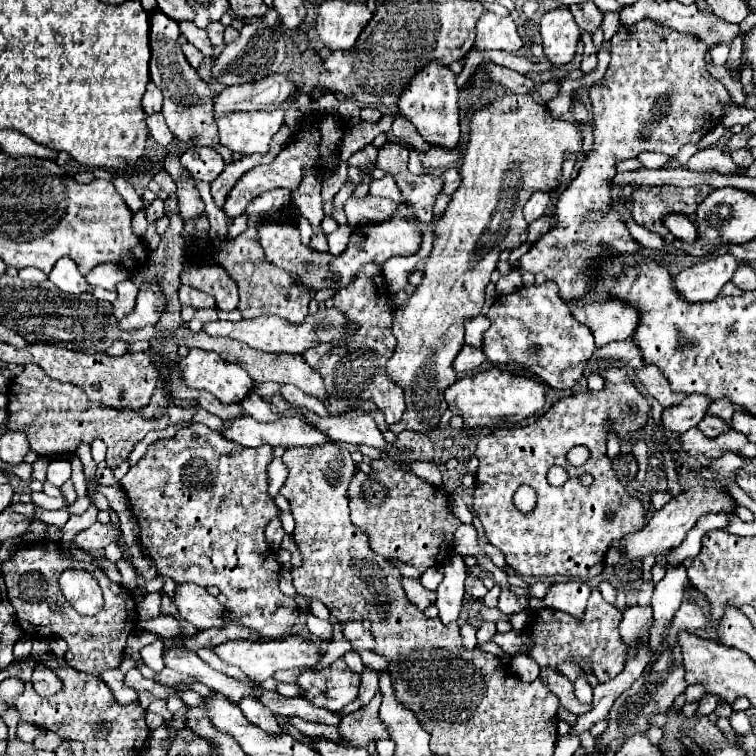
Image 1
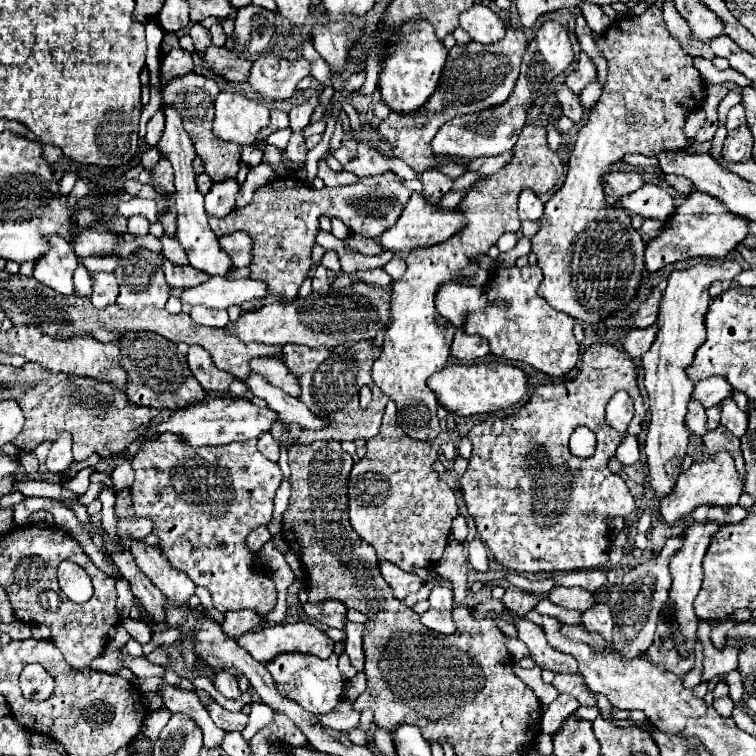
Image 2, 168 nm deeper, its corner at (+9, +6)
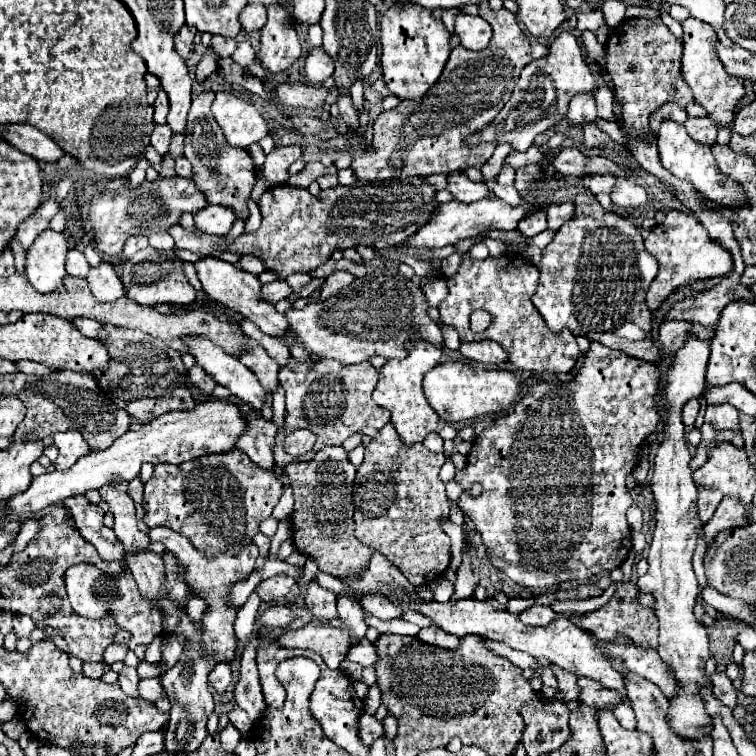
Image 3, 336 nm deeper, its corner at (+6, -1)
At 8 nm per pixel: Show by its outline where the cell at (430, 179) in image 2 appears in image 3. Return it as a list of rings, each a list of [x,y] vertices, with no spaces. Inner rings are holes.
[[[456,171],[448,177],[446,189],[454,195],[456,201],[462,201],[462,203],[474,203],[474,201],[486,199],[490,195],[490,187],[486,183],[474,183],[460,171]]]

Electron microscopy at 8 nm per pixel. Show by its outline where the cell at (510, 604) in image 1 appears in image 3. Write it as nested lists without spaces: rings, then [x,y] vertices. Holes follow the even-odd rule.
[[[534,605],[534,607],[526,609],[524,613],[520,613],[520,619],[532,627],[546,627],[556,617],[558,617],[558,613],[554,613],[550,607],[544,607],[544,605]]]

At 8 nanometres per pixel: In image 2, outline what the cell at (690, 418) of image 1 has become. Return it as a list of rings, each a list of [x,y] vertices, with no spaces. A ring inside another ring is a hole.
[[[713,376],[709,380],[701,380],[695,390],[693,390],[693,400],[701,402],[705,408],[711,408],[715,404],[719,404],[723,398],[731,396],[733,388],[727,384],[725,378]]]

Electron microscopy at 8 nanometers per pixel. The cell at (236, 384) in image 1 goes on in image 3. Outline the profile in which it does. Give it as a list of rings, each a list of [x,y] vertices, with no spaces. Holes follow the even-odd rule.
[[[196,365],[188,371],[188,381],[190,381],[190,385],[194,385],[206,393],[212,393],[212,389],[216,387],[216,383],[212,383],[212,379],[208,379],[208,375],[204,375],[204,371],[200,371],[200,367],[196,367]]]

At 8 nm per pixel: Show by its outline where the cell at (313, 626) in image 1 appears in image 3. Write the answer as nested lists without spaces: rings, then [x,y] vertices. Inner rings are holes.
[[[362,639],[358,645],[352,645],[352,651],[348,651],[348,661],[360,663],[362,667],[374,665],[378,661],[376,647],[368,639]]]

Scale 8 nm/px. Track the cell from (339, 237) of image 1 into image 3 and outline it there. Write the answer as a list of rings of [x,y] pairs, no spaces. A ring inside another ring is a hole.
[[[336,271],[332,273],[326,283],[322,285],[322,293],[320,293],[320,301],[326,301],[328,297],[340,293],[344,287],[348,287],[350,283],[354,281],[354,275],[352,273],[346,273],[346,271]]]

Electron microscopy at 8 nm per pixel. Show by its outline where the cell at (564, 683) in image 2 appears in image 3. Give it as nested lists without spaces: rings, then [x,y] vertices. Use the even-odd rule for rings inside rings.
[[[580,677],[578,683],[580,683],[580,701],[590,705],[590,707],[602,709],[602,707],[608,707],[608,705],[622,703],[622,695],[618,691],[610,691],[610,689],[602,687],[600,683],[596,683],[594,679]]]

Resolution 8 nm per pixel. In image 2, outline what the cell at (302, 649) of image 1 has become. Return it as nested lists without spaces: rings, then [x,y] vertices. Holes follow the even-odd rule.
[[[309,622],[275,624],[259,632],[245,632],[235,640],[261,664],[271,662],[283,652],[301,652],[319,658],[329,658],[335,646],[331,638],[327,638],[319,628]]]

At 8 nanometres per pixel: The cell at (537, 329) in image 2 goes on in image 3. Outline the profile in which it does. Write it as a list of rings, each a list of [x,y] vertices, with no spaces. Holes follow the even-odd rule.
[[[464,253],[458,271],[450,279],[446,279],[446,283],[448,297],[438,305],[438,323],[454,327],[460,333],[462,343],[476,341],[480,337],[492,339],[508,351],[510,363],[514,363],[518,369],[534,373],[568,373],[576,365],[580,355],[576,337],[570,331],[552,333],[530,301],[538,287],[538,269],[522,255],[502,253],[498,257],[490,255],[484,261],[474,261],[468,253]],[[476,309],[484,309],[492,315],[490,327],[480,335],[470,331],[470,313]]]

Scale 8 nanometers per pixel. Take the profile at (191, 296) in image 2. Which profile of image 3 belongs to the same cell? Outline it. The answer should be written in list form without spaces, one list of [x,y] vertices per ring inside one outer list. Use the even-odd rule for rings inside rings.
[[[286,281],[266,283],[266,285],[262,285],[262,295],[264,295],[264,299],[268,299],[270,303],[278,303],[280,299],[286,299],[288,295],[292,295],[292,287],[290,287]]]

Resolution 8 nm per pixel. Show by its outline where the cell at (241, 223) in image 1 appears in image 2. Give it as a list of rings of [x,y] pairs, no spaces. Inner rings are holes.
[[[231,232],[219,238],[223,252],[231,258],[235,268],[243,268],[249,264],[249,236],[245,232]]]

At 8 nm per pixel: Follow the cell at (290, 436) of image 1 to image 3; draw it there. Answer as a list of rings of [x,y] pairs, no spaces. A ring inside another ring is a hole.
[[[204,401],[196,405],[192,411],[176,411],[164,413],[158,419],[142,425],[138,431],[128,431],[116,443],[102,451],[92,451],[88,457],[84,455],[66,471],[50,471],[46,475],[34,477],[28,491],[14,495],[6,501],[4,511],[14,515],[26,515],[42,511],[50,505],[62,503],[66,497],[74,497],[86,493],[90,489],[100,489],[112,481],[112,475],[122,475],[126,481],[132,481],[140,473],[142,463],[174,463],[180,465],[184,461],[208,455],[230,451],[236,445],[236,439],[242,435],[246,427],[246,419],[240,415],[238,405],[230,401]]]

